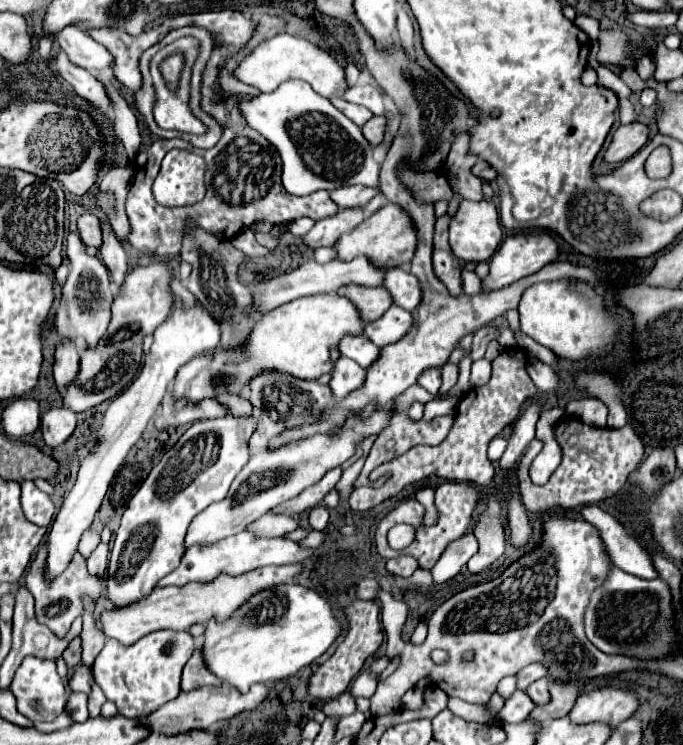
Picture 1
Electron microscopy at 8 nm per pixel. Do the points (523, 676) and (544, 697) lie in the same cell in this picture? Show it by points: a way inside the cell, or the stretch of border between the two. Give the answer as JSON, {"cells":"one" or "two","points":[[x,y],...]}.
{"cells":"two","points":[[526,692],[528,690],[528,687],[532,683],[534,683],[534,681],[539,681],[544,677],[549,677]]}

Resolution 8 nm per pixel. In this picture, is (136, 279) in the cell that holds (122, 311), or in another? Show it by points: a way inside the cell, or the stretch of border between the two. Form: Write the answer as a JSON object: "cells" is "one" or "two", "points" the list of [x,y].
{"cells":"one","points":[[135,296]]}

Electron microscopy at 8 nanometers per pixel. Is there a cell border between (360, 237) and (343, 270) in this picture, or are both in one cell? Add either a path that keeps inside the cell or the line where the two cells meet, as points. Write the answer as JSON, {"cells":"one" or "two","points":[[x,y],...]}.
{"cells":"two","points":[[335,258],[338,258],[340,261],[351,261],[362,254],[365,258],[371,260],[373,264],[376,264],[376,267],[385,270]]}

